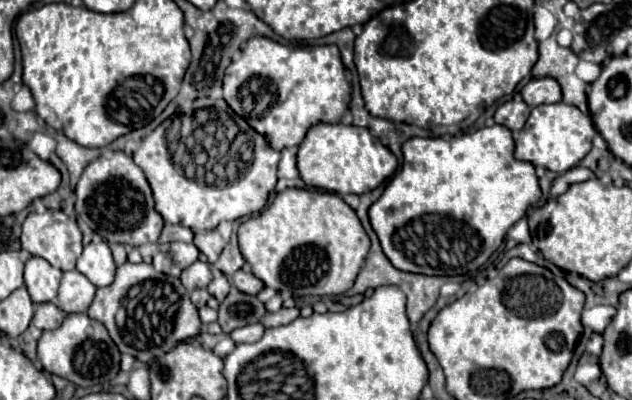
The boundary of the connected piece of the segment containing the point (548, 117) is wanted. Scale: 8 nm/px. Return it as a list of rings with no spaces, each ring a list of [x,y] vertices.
[[[566,103],[538,105],[532,109],[526,125],[516,135],[516,157],[544,169],[564,173],[576,167],[592,149],[592,137],[596,135],[594,123],[578,107]]]

